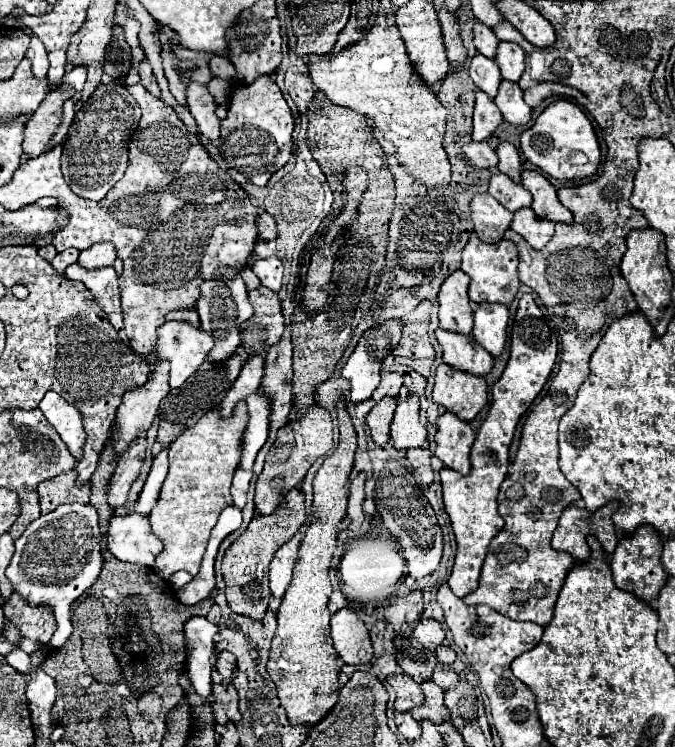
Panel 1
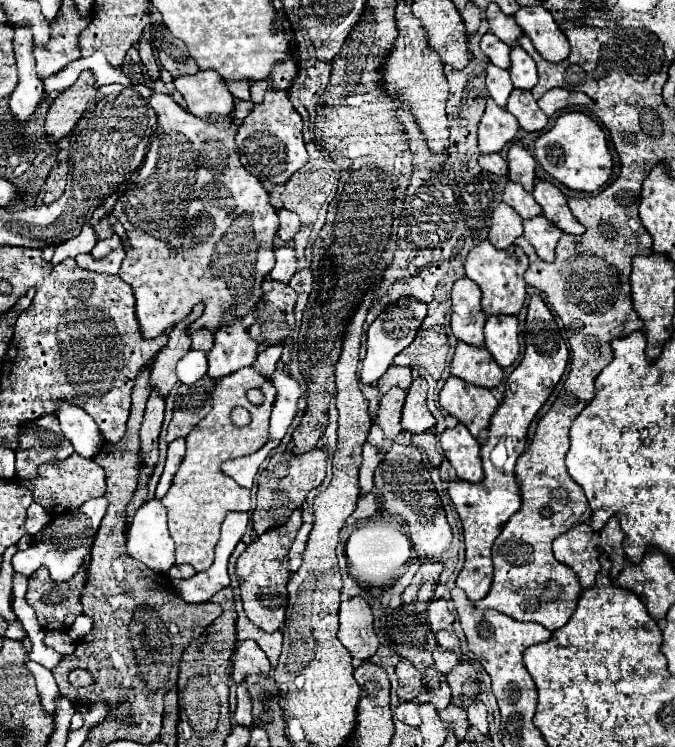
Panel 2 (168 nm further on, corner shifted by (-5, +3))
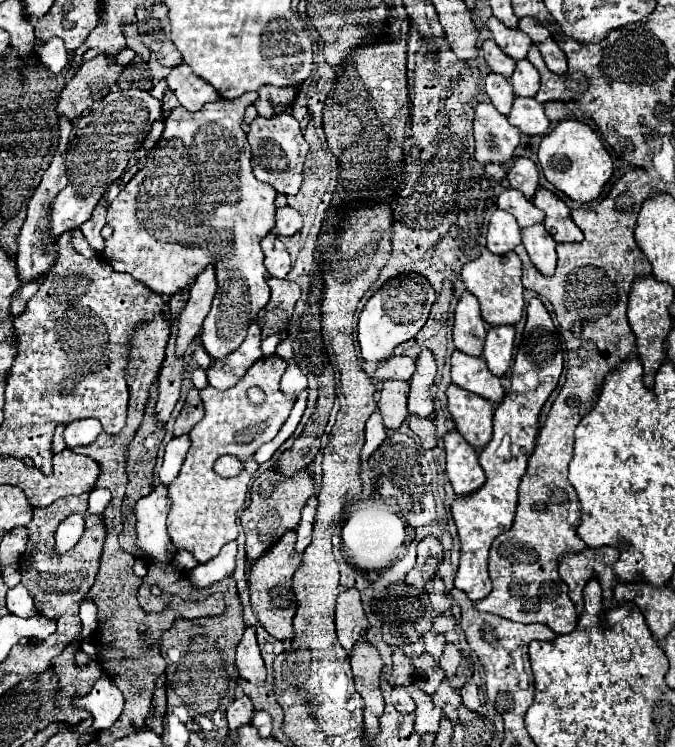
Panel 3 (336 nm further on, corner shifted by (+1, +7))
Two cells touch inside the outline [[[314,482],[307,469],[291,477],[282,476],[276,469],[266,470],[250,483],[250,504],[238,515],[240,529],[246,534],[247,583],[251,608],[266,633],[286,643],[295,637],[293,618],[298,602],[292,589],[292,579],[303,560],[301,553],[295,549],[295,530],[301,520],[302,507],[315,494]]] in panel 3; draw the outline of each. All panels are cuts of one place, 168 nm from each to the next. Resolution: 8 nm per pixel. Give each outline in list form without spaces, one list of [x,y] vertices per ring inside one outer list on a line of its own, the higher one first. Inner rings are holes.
[[[269,469],[250,483],[250,504],[238,515],[238,524],[246,534],[245,551],[248,565],[266,554],[288,531],[295,531],[301,520],[302,507],[315,494],[314,479],[307,469],[295,476],[284,477],[276,469]]]
[[[296,531],[286,532],[266,554],[247,568],[249,598],[254,615],[257,616],[257,620],[266,629],[268,635],[286,643],[295,637],[293,618],[298,609],[298,602],[292,589],[292,579],[303,560],[301,553],[295,549],[296,539]]]

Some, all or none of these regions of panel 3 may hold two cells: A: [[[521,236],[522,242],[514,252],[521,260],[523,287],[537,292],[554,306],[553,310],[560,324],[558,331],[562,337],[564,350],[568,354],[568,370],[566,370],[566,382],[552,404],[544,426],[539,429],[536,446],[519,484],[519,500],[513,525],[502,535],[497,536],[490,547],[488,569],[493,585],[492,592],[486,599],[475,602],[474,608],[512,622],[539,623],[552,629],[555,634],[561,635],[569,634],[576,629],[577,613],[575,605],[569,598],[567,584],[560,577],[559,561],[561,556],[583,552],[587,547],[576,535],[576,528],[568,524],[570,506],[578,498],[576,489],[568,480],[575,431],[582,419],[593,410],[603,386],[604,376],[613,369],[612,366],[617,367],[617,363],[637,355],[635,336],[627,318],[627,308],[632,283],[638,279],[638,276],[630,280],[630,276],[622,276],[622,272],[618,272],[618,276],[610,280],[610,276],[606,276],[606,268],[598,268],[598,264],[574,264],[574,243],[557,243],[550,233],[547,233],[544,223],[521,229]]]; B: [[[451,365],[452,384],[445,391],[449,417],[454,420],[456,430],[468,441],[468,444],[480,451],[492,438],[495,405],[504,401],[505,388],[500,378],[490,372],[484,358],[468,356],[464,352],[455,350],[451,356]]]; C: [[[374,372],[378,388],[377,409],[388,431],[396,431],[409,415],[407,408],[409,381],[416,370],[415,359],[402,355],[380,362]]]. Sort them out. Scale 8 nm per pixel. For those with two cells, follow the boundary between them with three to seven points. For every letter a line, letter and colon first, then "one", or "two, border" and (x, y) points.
A: two, border (521, 243), (531, 263), (547, 276), (554, 272), (556, 266), (557, 243)
B: two, border (452, 383), (480, 395), (494, 405)
C: two, border (408, 381), (386, 379), (380, 383)

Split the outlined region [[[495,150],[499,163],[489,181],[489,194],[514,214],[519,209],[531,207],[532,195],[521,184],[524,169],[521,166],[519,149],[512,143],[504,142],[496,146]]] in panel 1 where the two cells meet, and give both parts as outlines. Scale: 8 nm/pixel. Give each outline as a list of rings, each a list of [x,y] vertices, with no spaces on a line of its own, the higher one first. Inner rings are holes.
[[[504,142],[496,146],[496,153],[499,158],[496,171],[509,176],[513,182],[521,184],[521,174],[524,170],[521,164],[519,149],[512,143]]]
[[[498,171],[492,172],[488,192],[499,204],[514,214],[519,209],[531,207],[533,201],[531,193],[524,189],[522,184],[513,182],[509,176]]]

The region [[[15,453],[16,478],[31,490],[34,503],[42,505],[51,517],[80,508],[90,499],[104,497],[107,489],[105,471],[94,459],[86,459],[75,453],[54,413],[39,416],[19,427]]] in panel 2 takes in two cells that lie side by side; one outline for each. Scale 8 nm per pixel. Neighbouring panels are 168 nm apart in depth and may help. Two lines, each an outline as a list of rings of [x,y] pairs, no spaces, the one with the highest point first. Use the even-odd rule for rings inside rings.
[[[51,413],[19,427],[15,453],[15,475],[21,482],[37,478],[41,464],[58,464],[75,454],[75,451],[62,433],[58,418]]]
[[[78,453],[72,454],[67,460],[58,464],[41,464],[38,477],[34,480],[23,480],[21,484],[31,490],[34,503],[42,505],[51,517],[80,508],[90,499],[104,497],[107,489],[105,471],[102,467],[96,464],[94,459],[86,459]]]

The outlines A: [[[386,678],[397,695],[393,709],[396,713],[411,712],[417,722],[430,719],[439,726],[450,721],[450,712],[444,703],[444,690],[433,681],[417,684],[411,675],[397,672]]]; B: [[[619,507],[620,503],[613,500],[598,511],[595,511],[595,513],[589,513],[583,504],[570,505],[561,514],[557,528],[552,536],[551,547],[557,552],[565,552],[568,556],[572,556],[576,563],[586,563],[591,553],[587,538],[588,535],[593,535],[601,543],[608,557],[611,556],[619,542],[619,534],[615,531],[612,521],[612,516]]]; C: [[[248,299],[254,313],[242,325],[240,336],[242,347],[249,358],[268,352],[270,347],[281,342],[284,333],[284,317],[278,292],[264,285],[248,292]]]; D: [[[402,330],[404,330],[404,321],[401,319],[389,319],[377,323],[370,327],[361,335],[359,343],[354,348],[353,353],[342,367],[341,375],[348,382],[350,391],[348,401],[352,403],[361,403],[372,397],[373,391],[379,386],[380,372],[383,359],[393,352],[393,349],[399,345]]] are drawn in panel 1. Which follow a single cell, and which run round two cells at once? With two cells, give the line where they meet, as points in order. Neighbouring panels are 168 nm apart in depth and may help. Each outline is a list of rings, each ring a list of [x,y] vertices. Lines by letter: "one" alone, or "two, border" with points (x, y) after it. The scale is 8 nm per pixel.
A: two, border (420, 684), (423, 701), (409, 711)
B: one
C: one
D: one

